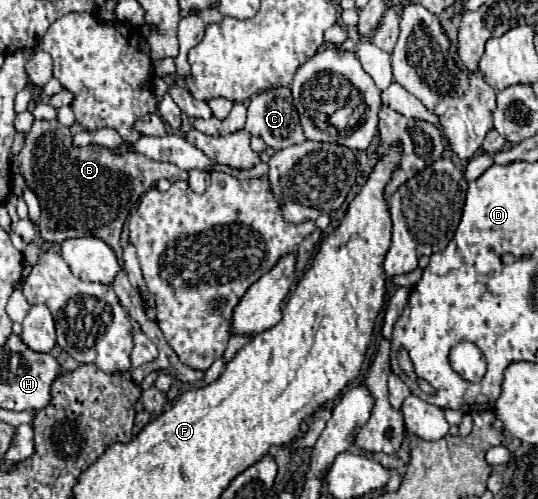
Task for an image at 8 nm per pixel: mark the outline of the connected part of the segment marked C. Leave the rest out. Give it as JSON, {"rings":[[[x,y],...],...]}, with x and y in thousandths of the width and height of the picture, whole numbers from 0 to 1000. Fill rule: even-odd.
{"rings":[[[532,172],[506,176],[506,180],[483,184],[472,196],[465,196],[461,240],[457,240],[454,261],[468,273],[483,273],[494,285],[494,293],[502,293],[509,301],[524,301],[524,297],[546,293],[546,289],[561,289],[565,269],[561,269],[561,253],[558,253],[558,240],[554,240],[550,212],[543,204],[539,176],[532,176]]]}

